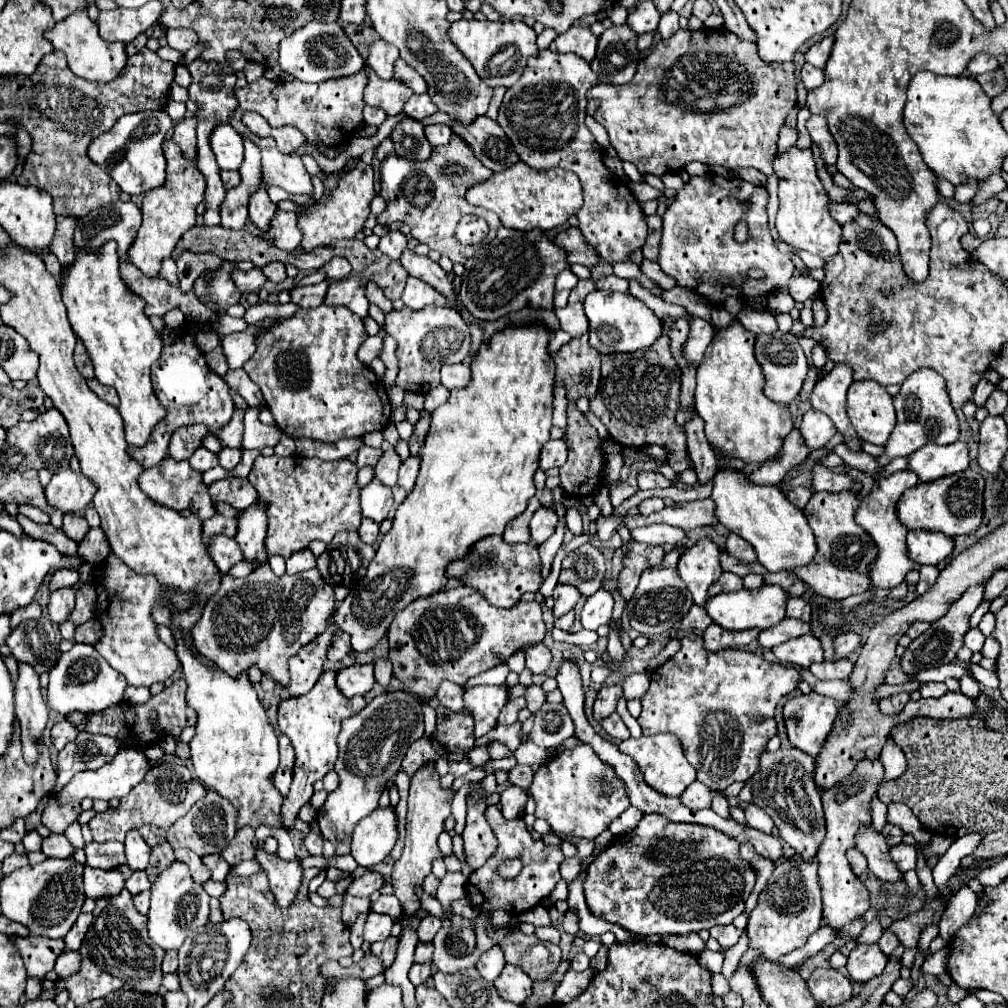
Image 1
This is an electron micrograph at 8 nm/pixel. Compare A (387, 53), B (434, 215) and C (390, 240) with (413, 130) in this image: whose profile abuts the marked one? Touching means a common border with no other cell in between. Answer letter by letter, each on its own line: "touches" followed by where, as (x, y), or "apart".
A: apart
B: touches (414, 160)
C: apart

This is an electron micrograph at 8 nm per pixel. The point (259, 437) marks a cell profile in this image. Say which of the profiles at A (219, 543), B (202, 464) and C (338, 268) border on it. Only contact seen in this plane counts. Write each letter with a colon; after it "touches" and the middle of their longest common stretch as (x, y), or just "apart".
A: apart
B: apart
C: apart

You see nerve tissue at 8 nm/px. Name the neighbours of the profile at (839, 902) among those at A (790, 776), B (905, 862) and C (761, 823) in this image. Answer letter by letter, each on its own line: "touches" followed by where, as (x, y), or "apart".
A: touches (825, 832)
B: apart
C: apart

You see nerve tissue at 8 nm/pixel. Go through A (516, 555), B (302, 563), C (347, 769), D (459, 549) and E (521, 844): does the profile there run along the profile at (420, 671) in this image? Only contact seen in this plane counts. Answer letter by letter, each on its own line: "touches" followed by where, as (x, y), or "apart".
A: touches (487, 600)
B: apart
C: touches (414, 695)
D: touches (408, 604)
E: apart

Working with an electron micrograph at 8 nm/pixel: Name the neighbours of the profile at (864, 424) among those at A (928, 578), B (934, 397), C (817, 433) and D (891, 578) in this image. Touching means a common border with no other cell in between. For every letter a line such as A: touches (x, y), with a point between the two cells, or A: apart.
A: apart
B: touches (895, 420)
C: apart
D: apart

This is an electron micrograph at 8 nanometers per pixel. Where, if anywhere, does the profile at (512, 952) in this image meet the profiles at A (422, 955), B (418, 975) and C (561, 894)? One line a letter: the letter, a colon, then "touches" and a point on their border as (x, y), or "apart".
A: apart
B: apart
C: apart

